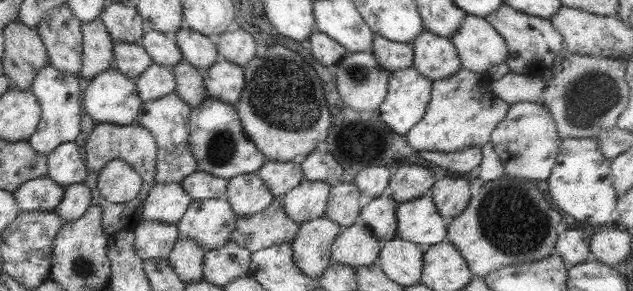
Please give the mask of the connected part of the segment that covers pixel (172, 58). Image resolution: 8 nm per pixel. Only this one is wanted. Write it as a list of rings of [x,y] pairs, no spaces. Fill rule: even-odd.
[[[146,28],[138,45],[150,56],[151,63],[171,68],[181,60],[181,53],[171,36]]]

